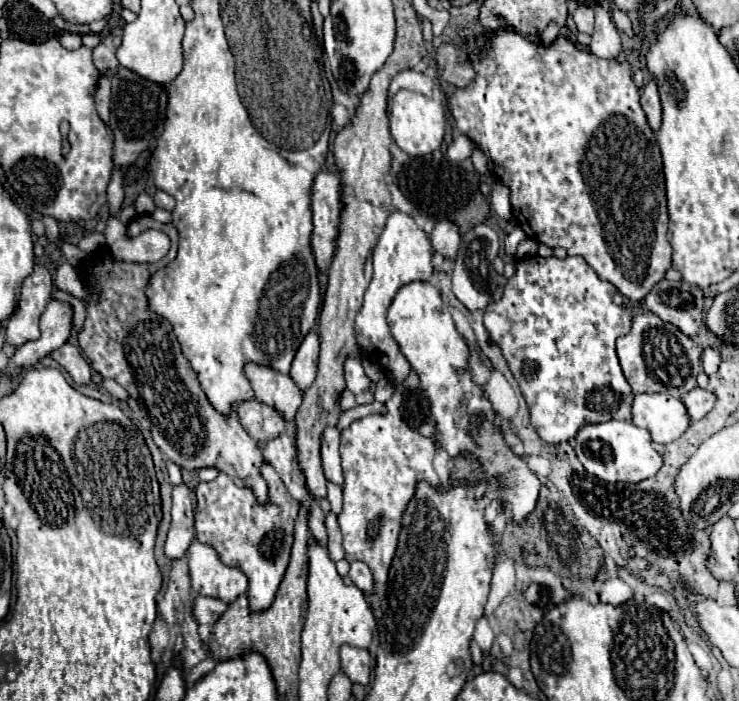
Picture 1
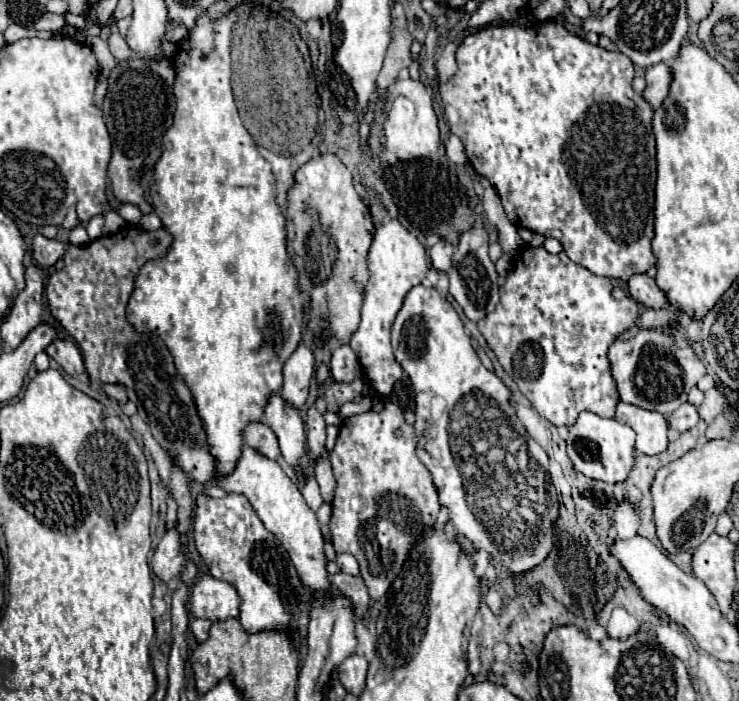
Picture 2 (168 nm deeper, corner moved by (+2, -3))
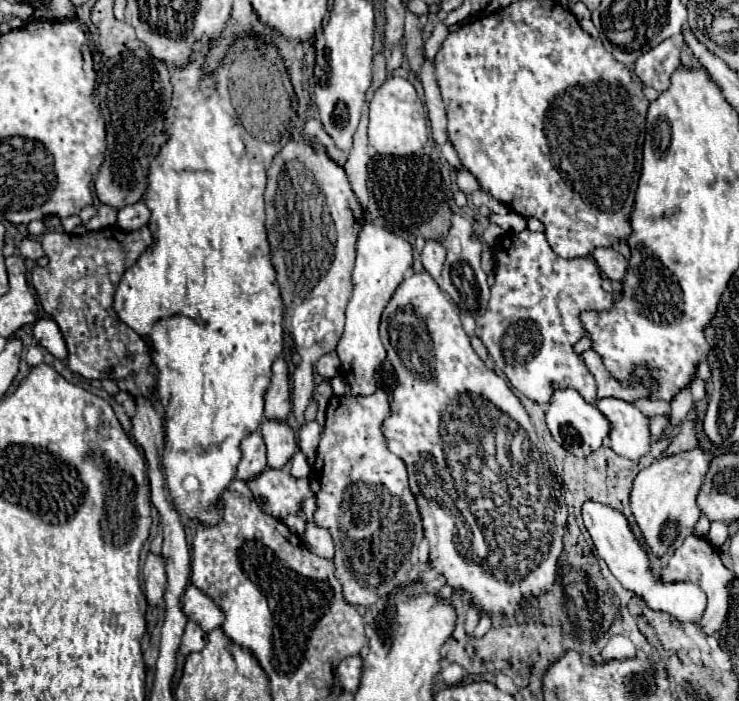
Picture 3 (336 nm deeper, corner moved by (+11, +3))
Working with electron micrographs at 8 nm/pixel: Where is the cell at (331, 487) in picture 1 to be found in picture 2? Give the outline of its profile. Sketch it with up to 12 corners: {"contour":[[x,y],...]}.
{"contour":[[327,456],[317,460],[315,478],[323,500],[333,502],[335,476]]}

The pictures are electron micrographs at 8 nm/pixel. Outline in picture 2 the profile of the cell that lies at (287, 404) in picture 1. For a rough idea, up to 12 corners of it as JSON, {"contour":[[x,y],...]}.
{"contour":[[273,392],[263,418],[287,464],[305,454],[305,424],[295,406]]}

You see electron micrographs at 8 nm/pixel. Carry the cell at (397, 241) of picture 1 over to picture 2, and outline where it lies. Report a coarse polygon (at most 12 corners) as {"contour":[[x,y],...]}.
{"contour":[[387,220],[349,346],[379,396],[403,368],[389,328],[429,272],[425,246]]}

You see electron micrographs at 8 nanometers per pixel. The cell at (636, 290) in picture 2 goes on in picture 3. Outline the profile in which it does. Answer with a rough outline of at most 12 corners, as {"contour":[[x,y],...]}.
{"contour":[[594,248],[590,254],[600,270],[622,282],[626,258],[614,248]]}

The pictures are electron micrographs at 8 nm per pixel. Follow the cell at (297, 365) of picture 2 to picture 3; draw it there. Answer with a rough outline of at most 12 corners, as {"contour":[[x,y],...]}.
{"contour":[[284,358],[272,364],[272,382],[264,394],[264,416],[286,422],[290,384]]}

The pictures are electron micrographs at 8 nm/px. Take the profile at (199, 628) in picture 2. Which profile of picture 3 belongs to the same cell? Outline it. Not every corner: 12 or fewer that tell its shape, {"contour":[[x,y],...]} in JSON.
{"contour":[[188,622],[180,642],[180,654],[200,652],[206,634],[198,624]]}

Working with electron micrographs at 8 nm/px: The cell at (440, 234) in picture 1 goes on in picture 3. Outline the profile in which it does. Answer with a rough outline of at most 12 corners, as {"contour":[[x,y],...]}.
{"contour":[[428,240],[422,250],[422,264],[432,278],[440,276],[446,248]]}

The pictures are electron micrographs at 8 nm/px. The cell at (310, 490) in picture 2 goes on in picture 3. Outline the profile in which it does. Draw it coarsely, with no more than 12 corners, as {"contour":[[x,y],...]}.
{"contour":[[302,450],[292,458],[292,476],[308,478],[310,464]]}

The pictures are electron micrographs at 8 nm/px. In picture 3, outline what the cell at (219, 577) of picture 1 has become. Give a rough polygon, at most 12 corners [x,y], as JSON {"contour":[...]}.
{"contour":[[194,586],[182,596],[188,620],[212,632],[224,622],[218,604]]}

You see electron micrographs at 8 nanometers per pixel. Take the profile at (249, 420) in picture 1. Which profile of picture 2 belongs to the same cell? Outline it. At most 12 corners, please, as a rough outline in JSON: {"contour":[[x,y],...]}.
{"contour":[[249,422],[243,442],[275,460],[277,436],[265,422]]}

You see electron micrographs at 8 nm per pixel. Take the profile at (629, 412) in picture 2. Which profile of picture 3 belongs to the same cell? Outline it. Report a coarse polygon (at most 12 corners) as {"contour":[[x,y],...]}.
{"contour":[[604,398],[610,448],[624,458],[650,450],[648,418],[630,402]]}

